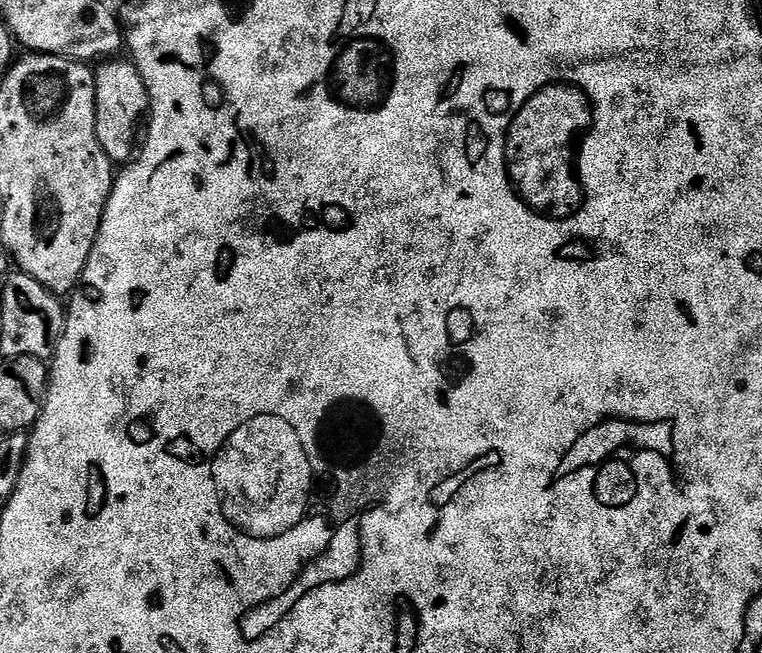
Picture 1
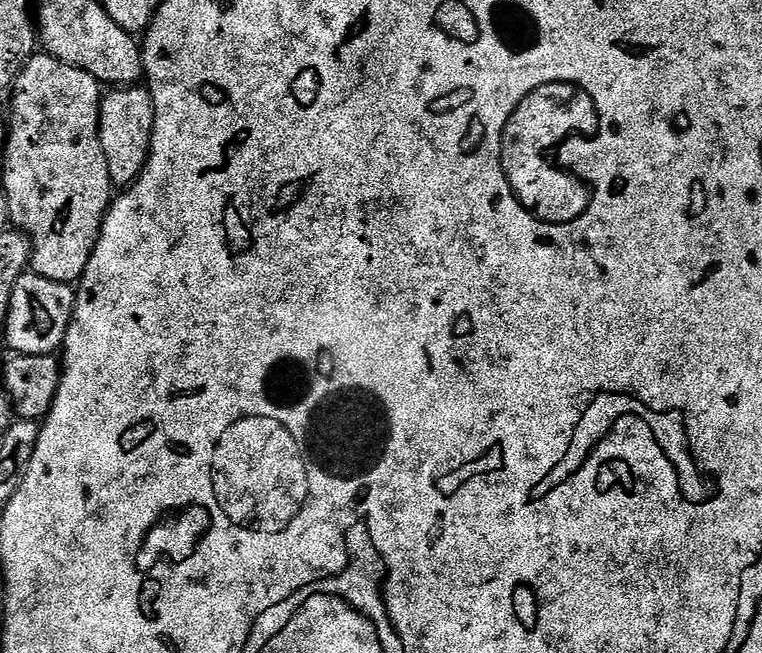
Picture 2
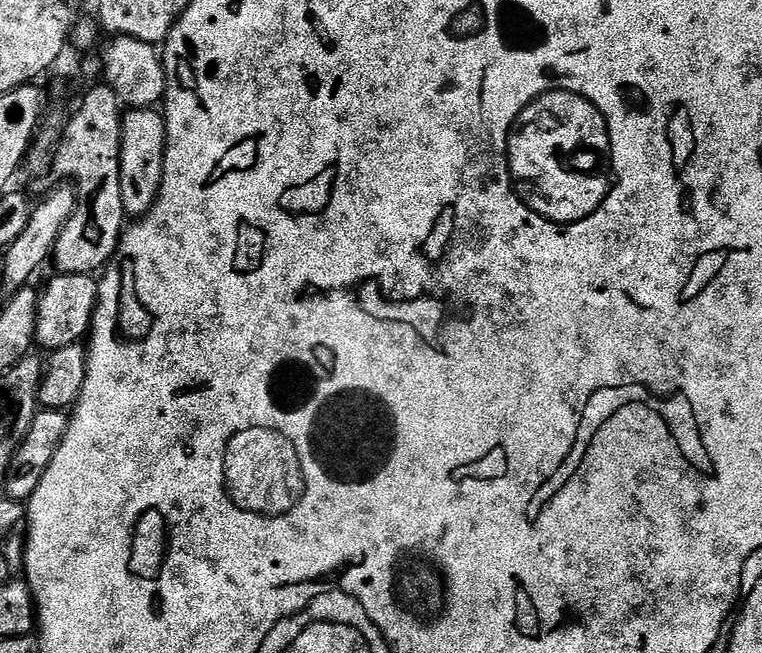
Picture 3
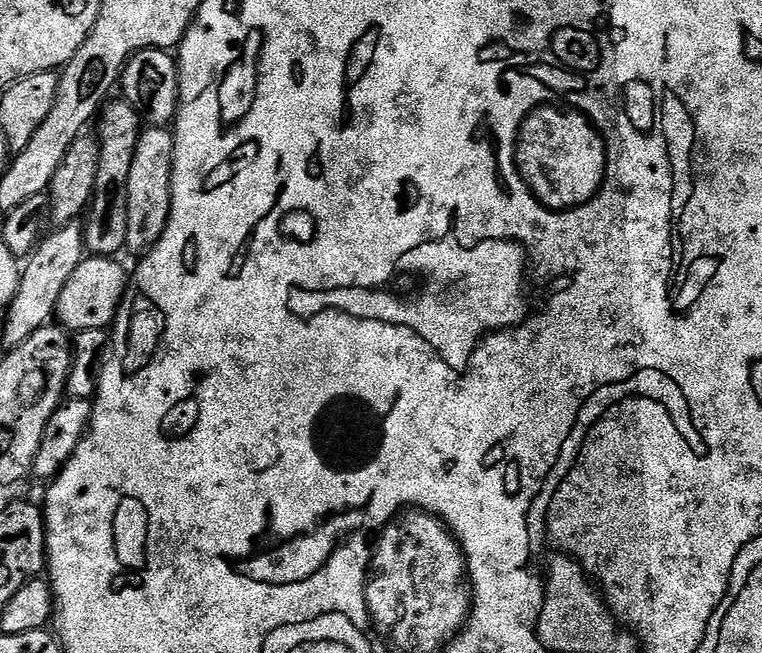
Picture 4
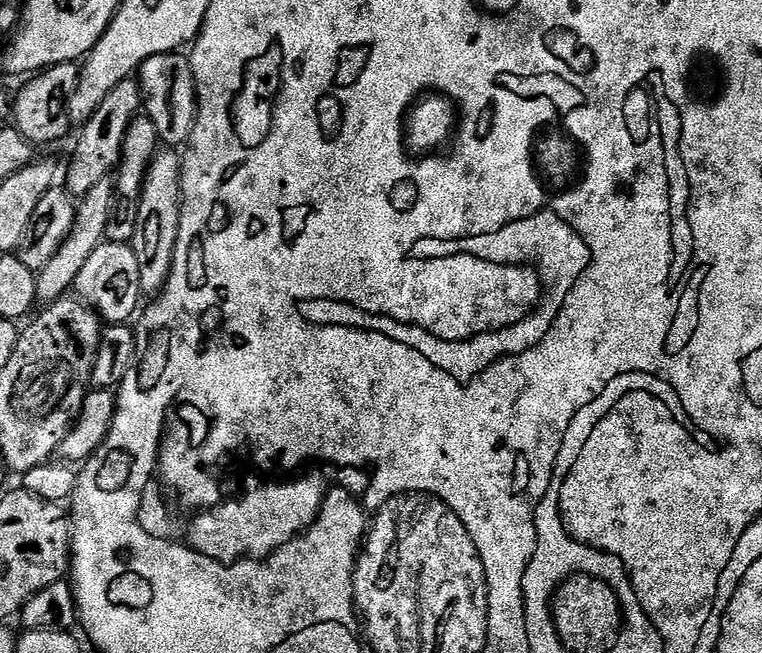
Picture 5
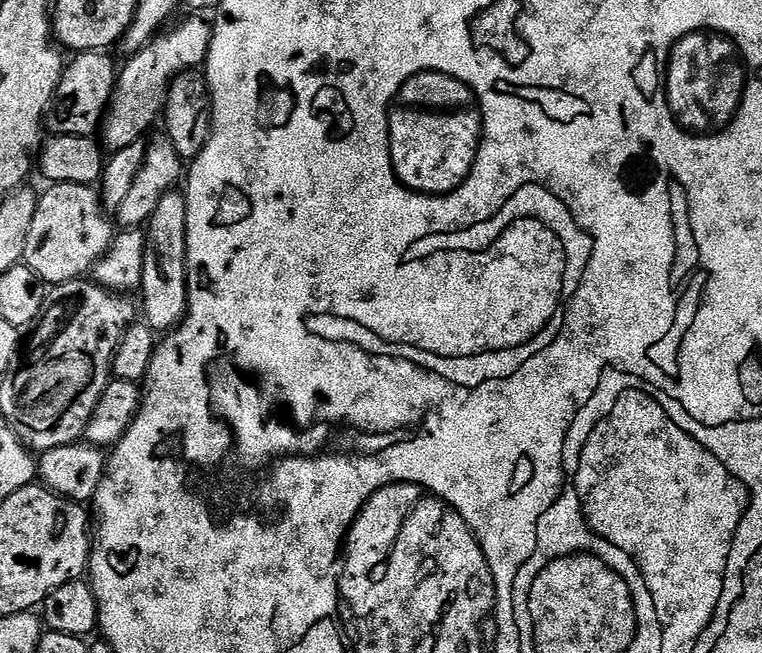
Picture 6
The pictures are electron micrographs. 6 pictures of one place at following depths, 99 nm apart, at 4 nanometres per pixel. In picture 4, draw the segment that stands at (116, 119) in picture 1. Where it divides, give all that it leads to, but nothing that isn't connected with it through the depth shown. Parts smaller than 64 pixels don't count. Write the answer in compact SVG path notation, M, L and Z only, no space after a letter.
M148 126L141 131L134 162L130 164L130 178L126 182L128 233L126 248L130 253L143 254L162 238L170 218L172 205L172 163L176 137L167 127Z

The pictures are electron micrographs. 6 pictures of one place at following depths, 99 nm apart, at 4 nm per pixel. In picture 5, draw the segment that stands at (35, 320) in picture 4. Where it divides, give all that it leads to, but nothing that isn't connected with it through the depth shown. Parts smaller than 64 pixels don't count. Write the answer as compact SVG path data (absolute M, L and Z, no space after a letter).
M106 178L102 182L94 182L90 190L79 197L76 205L76 221L58 254L46 262L40 271L36 273L36 299L40 302L51 302L60 299L75 285L82 266L86 266L86 258L94 254L98 245L105 243L106 226L110 222L112 203L116 200L116 185L111 179Z

